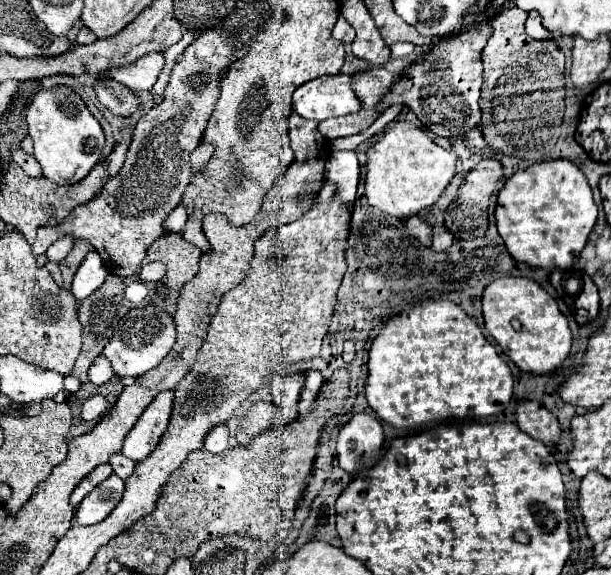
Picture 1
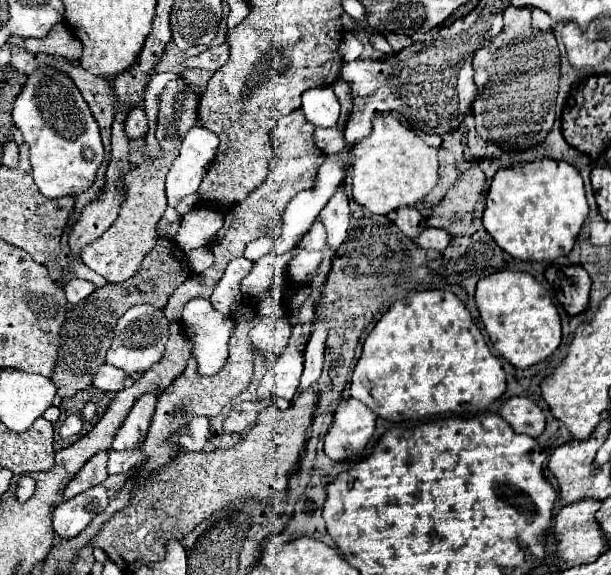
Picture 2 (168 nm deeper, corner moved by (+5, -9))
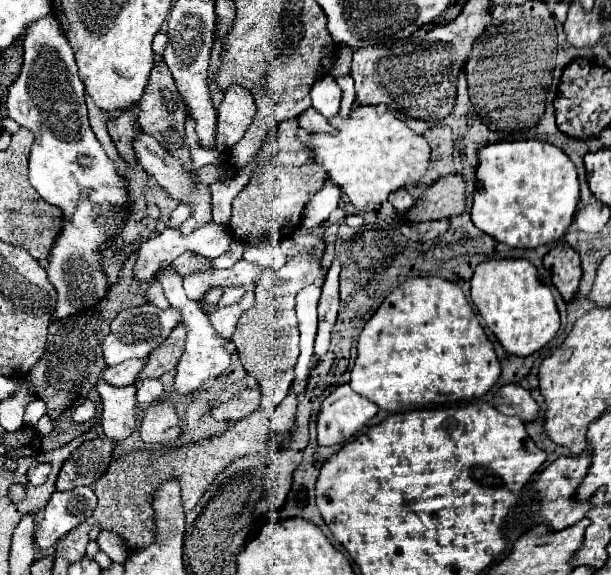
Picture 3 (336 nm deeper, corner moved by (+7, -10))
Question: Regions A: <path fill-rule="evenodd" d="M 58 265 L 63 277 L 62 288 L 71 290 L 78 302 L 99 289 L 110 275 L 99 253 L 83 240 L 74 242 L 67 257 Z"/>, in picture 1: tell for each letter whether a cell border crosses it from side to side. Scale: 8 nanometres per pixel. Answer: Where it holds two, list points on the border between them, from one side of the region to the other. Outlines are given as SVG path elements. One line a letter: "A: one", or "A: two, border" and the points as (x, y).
A: two, border (92, 250), (84, 257), (74, 273), (71, 289)

